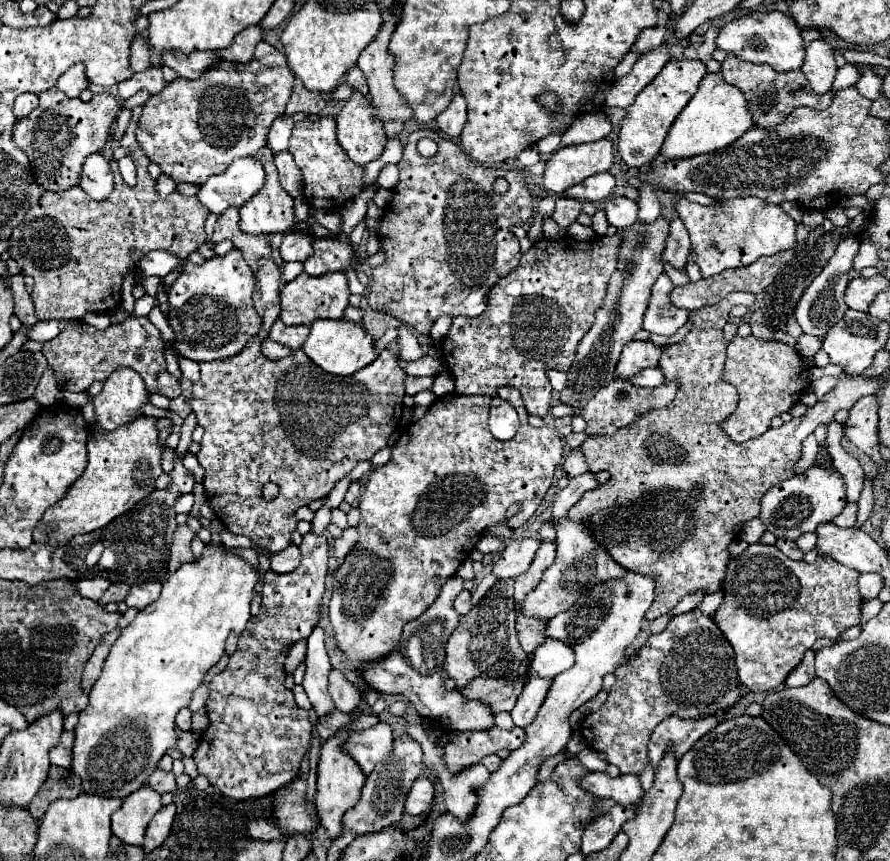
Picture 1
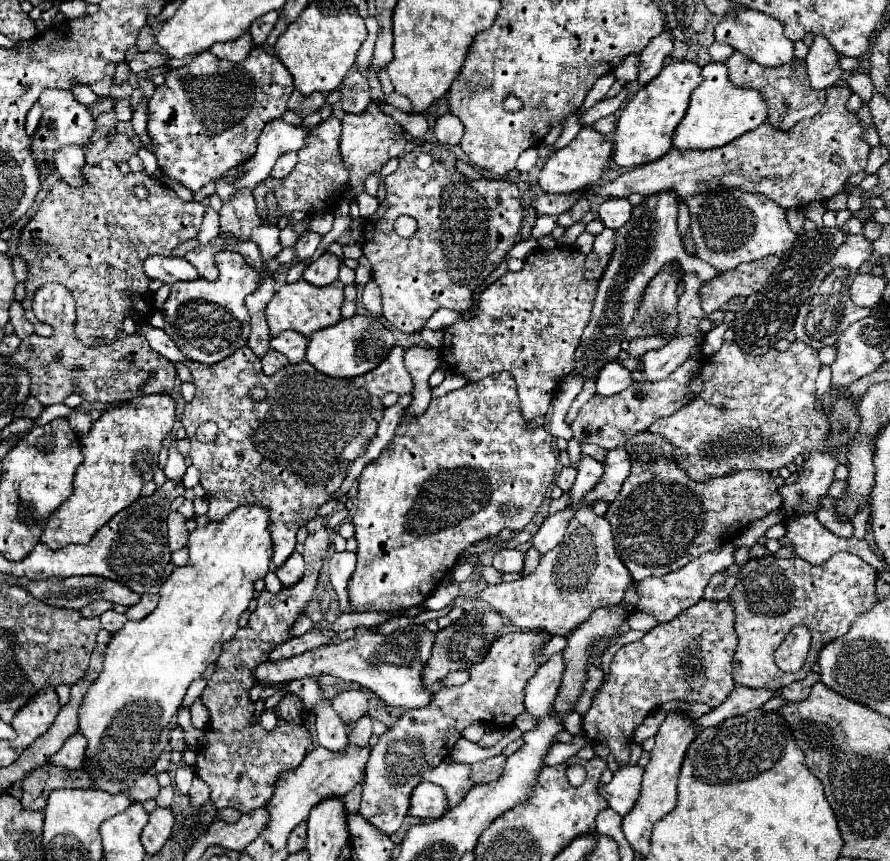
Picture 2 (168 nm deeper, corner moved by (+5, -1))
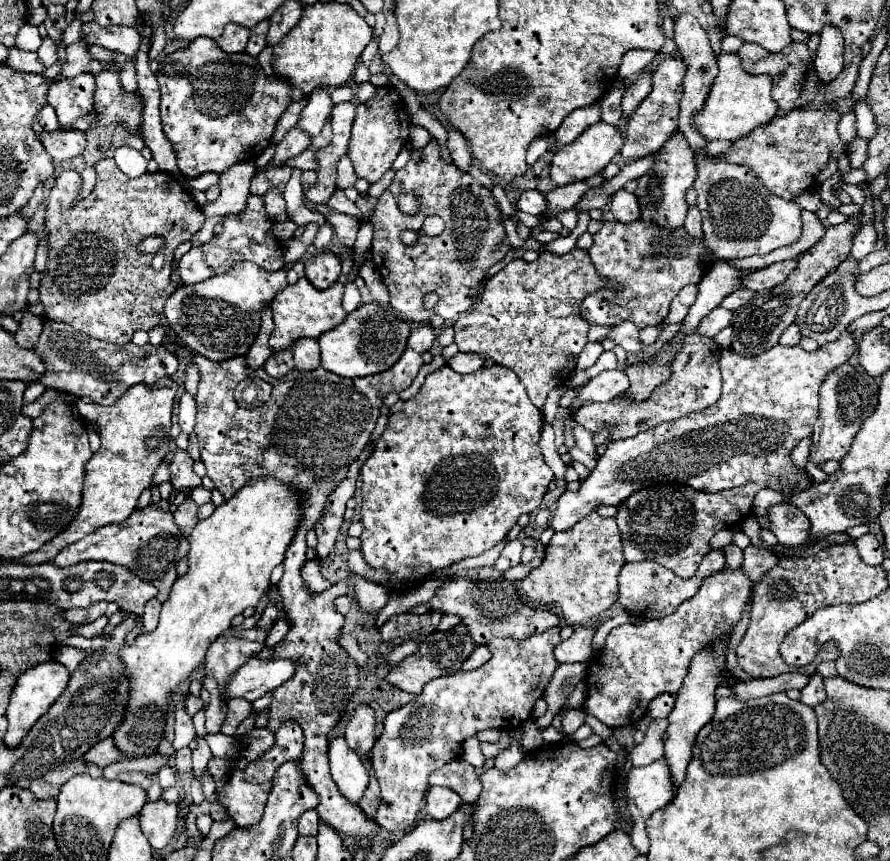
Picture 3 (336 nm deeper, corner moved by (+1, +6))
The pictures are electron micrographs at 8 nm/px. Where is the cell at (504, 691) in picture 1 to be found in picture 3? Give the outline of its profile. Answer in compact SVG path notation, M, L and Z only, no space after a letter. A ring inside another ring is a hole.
M551 627L529 639L497 637L487 643L491 659L485 665L429 681L415 701L385 717L383 733L371 751L371 761L381 787L375 821L385 831L407 831L415 825L417 813L425 805L423 797L429 775L457 759L467 737L489 727L507 731L513 727L513 717L515 729L519 729L529 719L535 701L543 697L543 691L557 669L553 647L559 641L559 627Z

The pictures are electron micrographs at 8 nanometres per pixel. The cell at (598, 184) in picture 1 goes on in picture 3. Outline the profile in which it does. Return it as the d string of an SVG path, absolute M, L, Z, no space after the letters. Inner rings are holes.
M531 189L531 191L525 191L519 201L517 201L517 209L525 211L525 213L531 213L531 215L543 215L545 213L545 195L537 189Z

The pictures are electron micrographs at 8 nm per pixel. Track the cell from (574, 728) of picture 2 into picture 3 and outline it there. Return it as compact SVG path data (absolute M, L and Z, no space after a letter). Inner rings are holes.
M587 623L575 629L575 633L567 639L561 641L555 647L555 659L557 663L577 663L577 661L589 661L591 659L591 639L595 633L595 625Z

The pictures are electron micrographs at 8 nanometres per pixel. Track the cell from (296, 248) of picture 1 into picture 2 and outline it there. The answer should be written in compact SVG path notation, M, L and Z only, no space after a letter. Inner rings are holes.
M303 232L303 234L301 234L301 240L299 240L297 246L295 246L295 250L297 250L297 260L309 260L309 258L315 254L321 238L323 238L321 234Z

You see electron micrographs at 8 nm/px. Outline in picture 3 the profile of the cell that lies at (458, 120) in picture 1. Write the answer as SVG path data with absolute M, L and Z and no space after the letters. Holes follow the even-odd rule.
M449 129L449 133L447 133L447 149L449 149L449 153L451 153L457 167L465 169L465 167L471 165L469 143L457 129Z

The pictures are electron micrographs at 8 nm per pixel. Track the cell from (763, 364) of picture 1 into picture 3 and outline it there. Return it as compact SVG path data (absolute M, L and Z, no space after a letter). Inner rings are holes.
M843 333L841 339L833 343L821 345L817 351L807 353L799 345L775 345L773 349L755 355L743 357L735 351L723 349L719 357L719 367L723 375L723 393L717 403L713 403L707 411L697 411L693 415L685 415L675 421L661 423L649 431L637 433L631 439L611 441L607 451L597 461L597 467L591 475L581 483L579 491L565 491L557 501L557 511L549 523L553 531L567 531L575 523L579 523L585 515L595 511L599 505L619 505L637 489L643 489L651 483L671 481L671 483L685 483L699 491L717 493L721 489L741 487L749 481L759 485L769 485L773 491L793 493L801 483L801 489L807 489L811 483L803 475L799 467L791 463L791 449L805 437L811 435L813 425L819 417L819 387L839 365L843 365L853 353L857 345L849 333ZM781 479L789 479L789 487L781 487Z

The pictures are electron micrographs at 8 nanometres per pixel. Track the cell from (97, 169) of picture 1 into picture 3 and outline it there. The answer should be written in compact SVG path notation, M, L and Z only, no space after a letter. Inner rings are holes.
M57 129L51 133L45 131L41 137L41 143L53 161L67 161L67 159L75 159L77 155L83 153L85 133L77 131L77 129L69 129L69 131Z

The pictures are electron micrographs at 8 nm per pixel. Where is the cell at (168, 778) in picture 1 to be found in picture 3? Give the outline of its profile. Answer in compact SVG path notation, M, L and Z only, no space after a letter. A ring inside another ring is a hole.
M119 773L119 781L131 783L131 785L139 785L143 789L149 789L151 775L147 775L147 773Z

